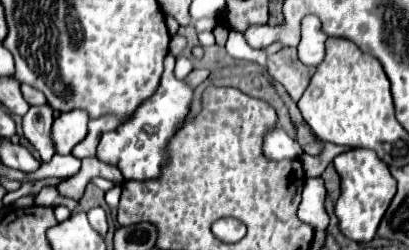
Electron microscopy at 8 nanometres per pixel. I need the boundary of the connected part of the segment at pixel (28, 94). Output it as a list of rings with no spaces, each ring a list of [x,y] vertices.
[[[27,84],[21,86],[21,92],[23,92],[23,98],[31,104],[31,106],[39,106],[39,104],[47,104],[45,96],[41,92],[37,92],[35,88],[29,88]]]

